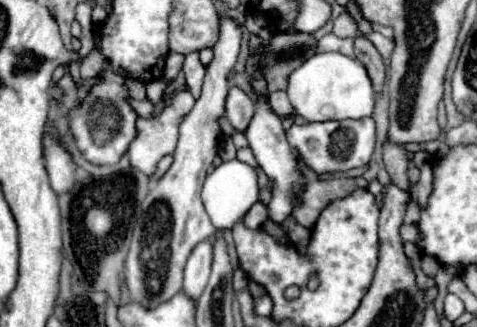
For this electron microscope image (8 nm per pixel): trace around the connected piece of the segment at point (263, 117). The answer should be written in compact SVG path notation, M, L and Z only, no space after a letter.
M253 80L251 82L253 88L257 90L257 94L261 96L261 100L257 102L257 108L255 108L255 116L253 120L249 122L247 130L243 132L249 140L249 146L261 166L261 170L267 174L267 178L271 180L271 200L267 204L267 210L269 210L269 218L277 224L281 224L285 218L289 218L293 214L293 208L299 206L299 198L305 190L305 176L299 168L299 160L295 158L295 152L293 148L289 146L289 142L285 140L285 130L281 126L281 120L277 118L277 114L273 114L271 106L265 102L265 82L263 80Z

